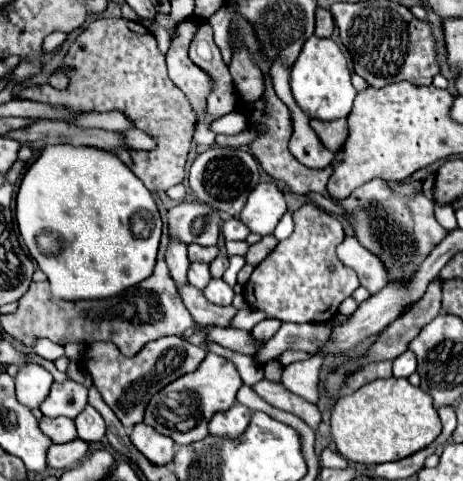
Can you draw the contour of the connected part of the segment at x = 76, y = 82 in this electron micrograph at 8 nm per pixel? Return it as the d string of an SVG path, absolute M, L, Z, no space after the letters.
M98 18L74 40L62 66L72 70L70 84L64 90L44 84L24 88L16 98L60 106L74 114L118 110L134 128L140 128L156 142L156 148L148 152L130 150L130 170L144 182L144 186L150 192L160 192L184 180L190 142L196 130L196 112L186 94L168 78L166 58L146 26L124 18Z

